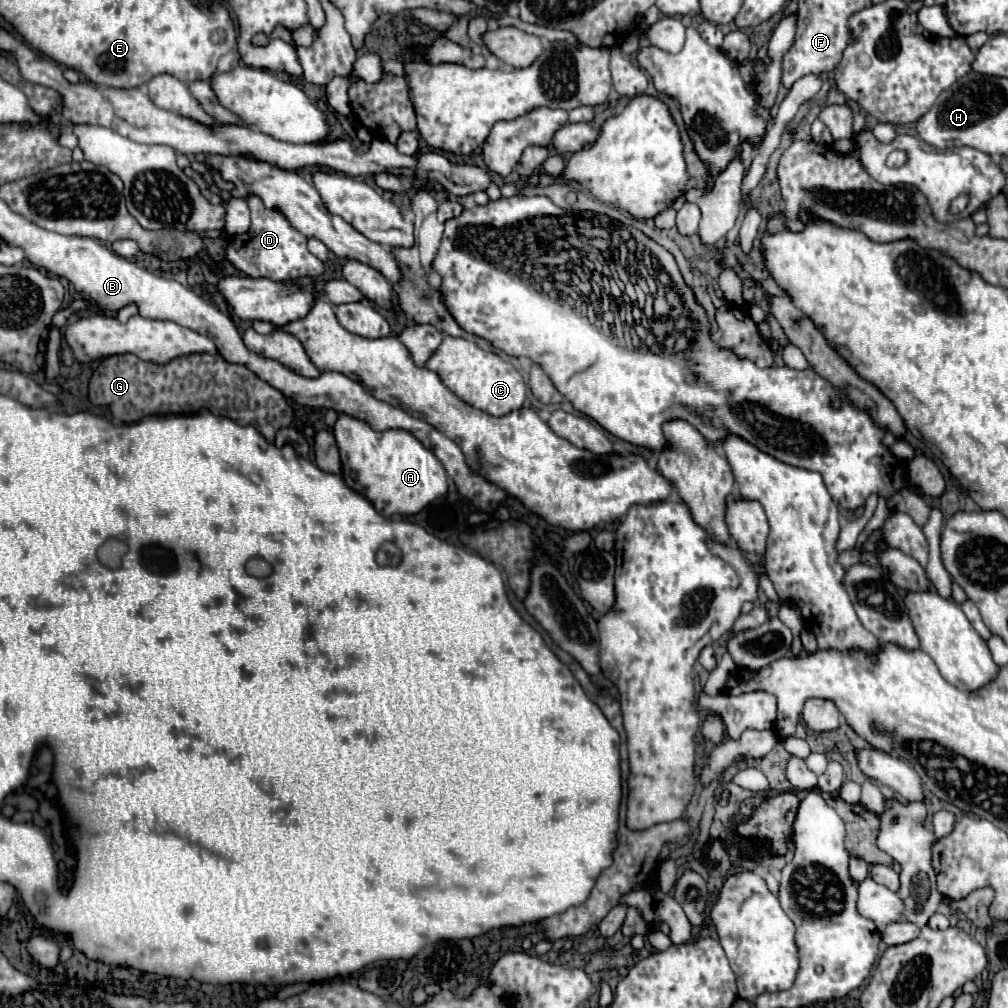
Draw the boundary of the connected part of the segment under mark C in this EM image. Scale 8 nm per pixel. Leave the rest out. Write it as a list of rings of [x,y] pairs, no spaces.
[[[446,336],[440,348],[426,362],[426,368],[436,372],[440,380],[458,398],[462,398],[470,406],[476,406],[478,410],[484,410],[492,416],[504,416],[512,410],[518,410],[522,408],[526,400],[526,384],[520,372],[510,362],[502,360],[498,354],[490,350],[482,350],[474,342],[468,342],[464,338]]]

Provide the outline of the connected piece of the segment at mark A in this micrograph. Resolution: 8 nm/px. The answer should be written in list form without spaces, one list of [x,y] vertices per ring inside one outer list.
[[[340,414],[334,424],[334,438],[340,448],[344,482],[354,492],[368,498],[372,506],[384,516],[418,514],[448,490],[444,466],[406,430],[376,432],[366,422],[348,414]]]

